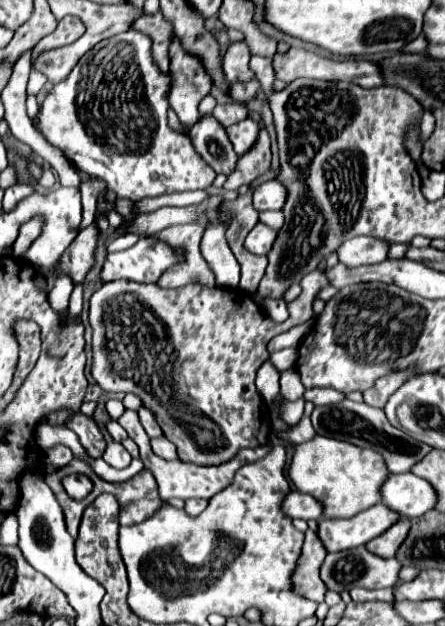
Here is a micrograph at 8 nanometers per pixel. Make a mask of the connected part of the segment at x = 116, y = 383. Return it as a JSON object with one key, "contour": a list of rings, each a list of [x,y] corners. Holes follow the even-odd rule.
{"contour":[[[320,271],[308,273],[308,277],[302,279],[302,293],[300,293],[300,297],[296,301],[288,303],[288,311],[290,311],[288,321],[274,323],[270,317],[266,317],[266,313],[262,311],[262,307],[256,305],[256,301],[252,301],[252,295],[248,295],[248,293],[244,293],[240,289],[200,287],[200,285],[186,285],[186,287],[180,287],[180,289],[160,289],[158,285],[146,285],[146,283],[136,283],[136,281],[126,281],[126,279],[104,283],[90,297],[90,325],[92,325],[92,369],[90,371],[92,371],[92,377],[96,379],[96,383],[100,385],[102,391],[124,391],[124,393],[138,395],[142,399],[144,407],[148,407],[154,413],[154,417],[156,417],[156,421],[158,421],[164,437],[170,439],[178,447],[178,457],[182,461],[190,461],[190,463],[196,463],[196,465],[220,465],[220,463],[226,463],[226,461],[230,461],[244,447],[260,447],[260,445],[266,445],[268,443],[268,439],[270,439],[270,415],[268,415],[266,403],[262,401],[262,397],[260,397],[260,393],[256,391],[256,385],[254,385],[256,369],[262,365],[262,361],[268,359],[266,345],[268,345],[268,341],[274,335],[284,333],[290,327],[300,325],[300,323],[306,323],[308,319],[314,317],[312,303],[318,297],[320,289],[324,289],[326,285],[330,285],[330,281],[328,281],[328,277],[324,273],[320,273]],[[158,321],[164,327],[166,341],[170,341],[170,347],[168,349],[164,349],[162,345],[158,345]],[[244,377],[248,379],[248,385],[240,385],[240,381],[244,381]]]}

